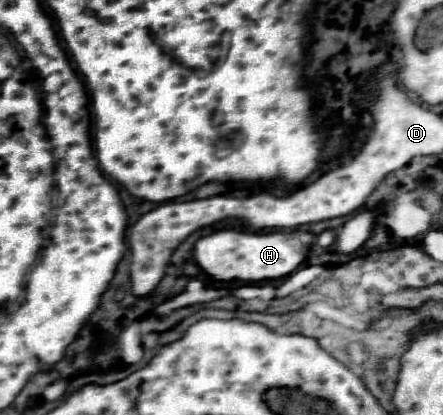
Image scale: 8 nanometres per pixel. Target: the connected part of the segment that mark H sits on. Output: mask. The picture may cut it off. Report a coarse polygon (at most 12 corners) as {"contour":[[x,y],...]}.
{"contour":[[220,230],[196,242],[216,280],[280,280],[308,254],[308,232]]}

